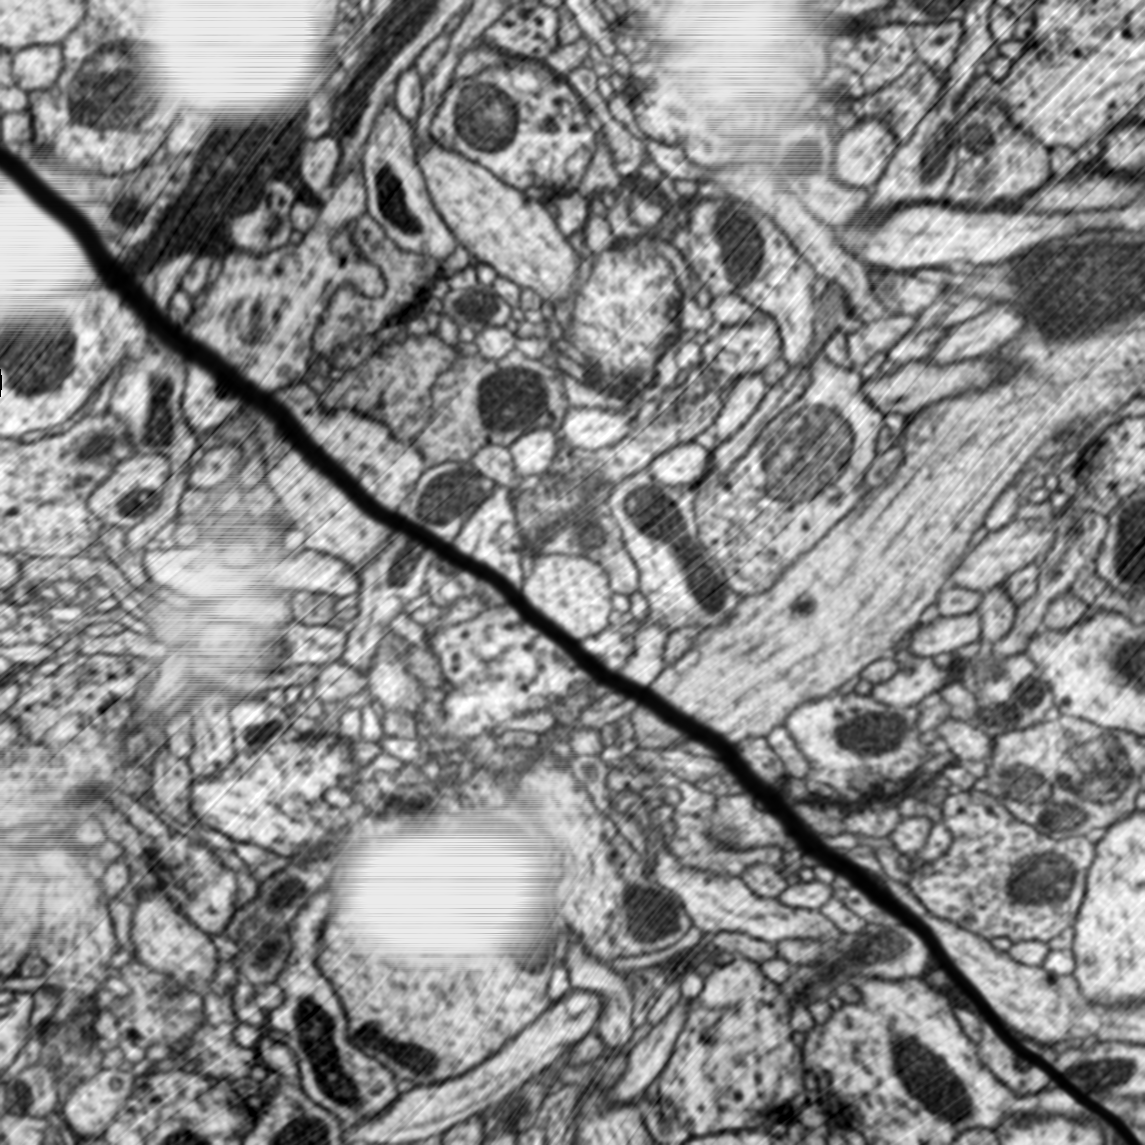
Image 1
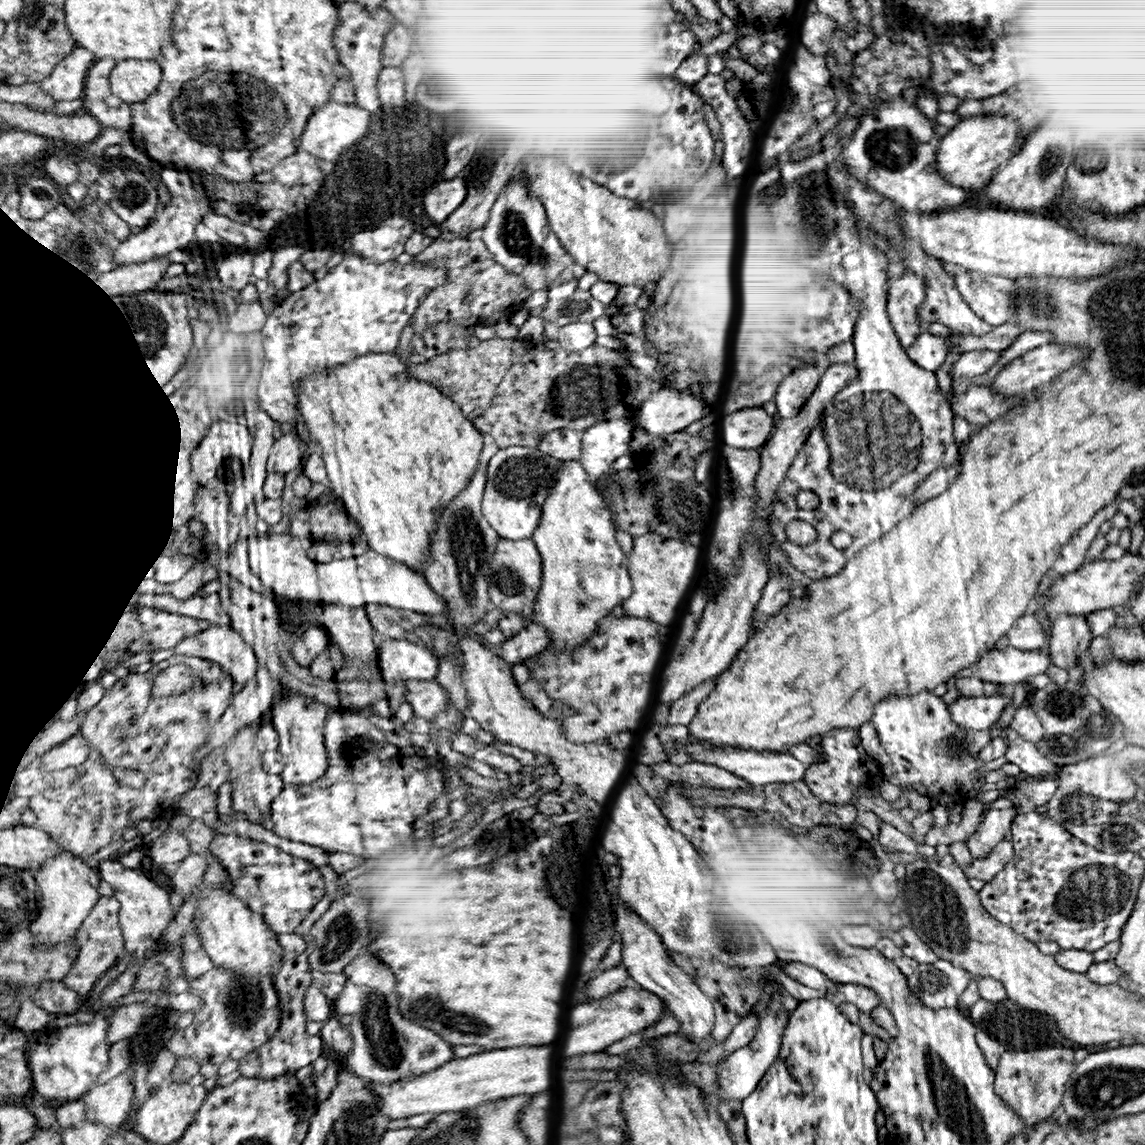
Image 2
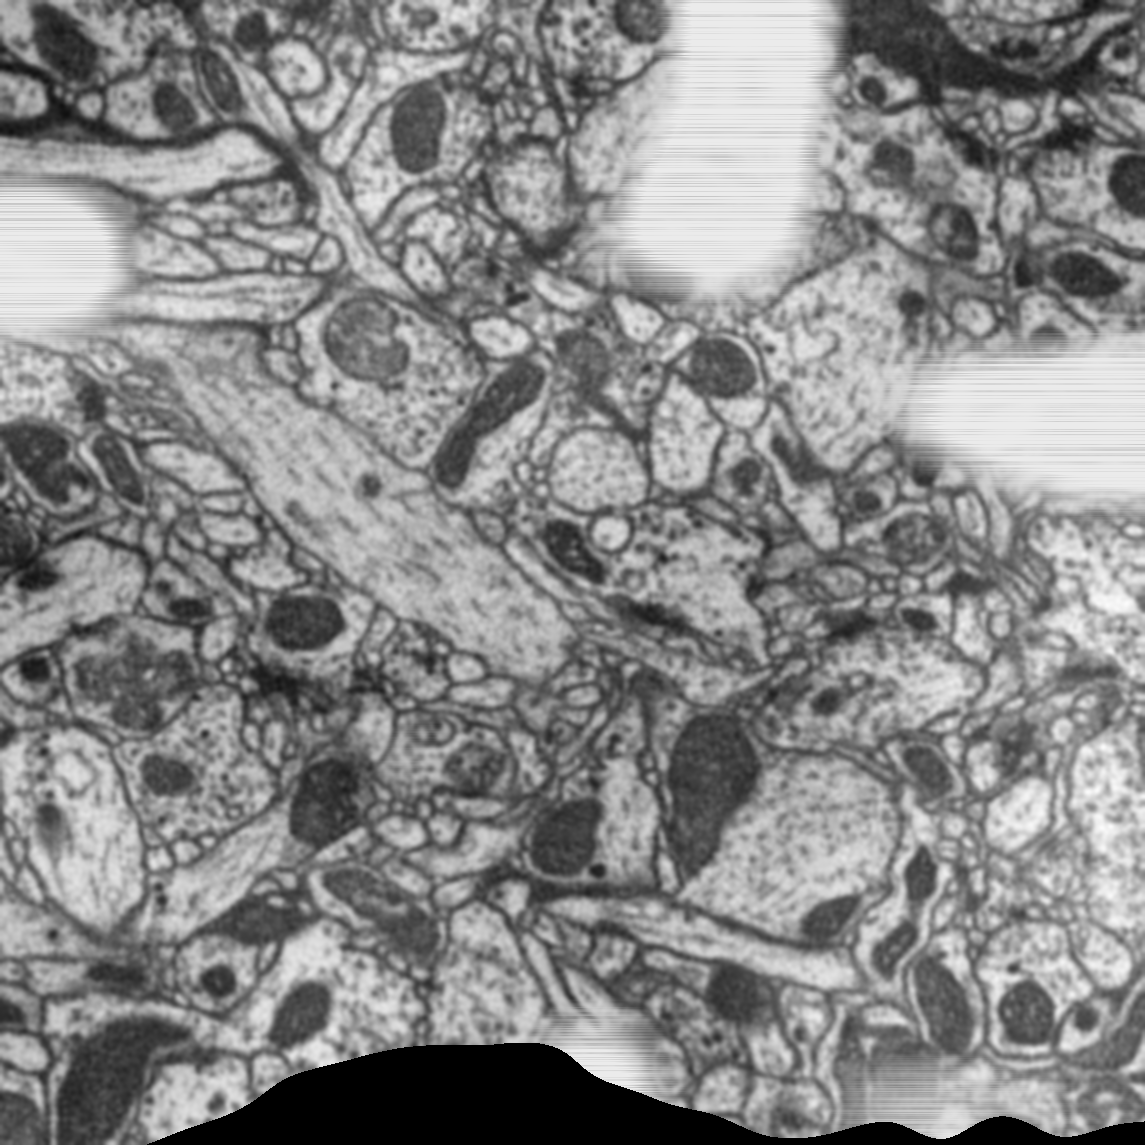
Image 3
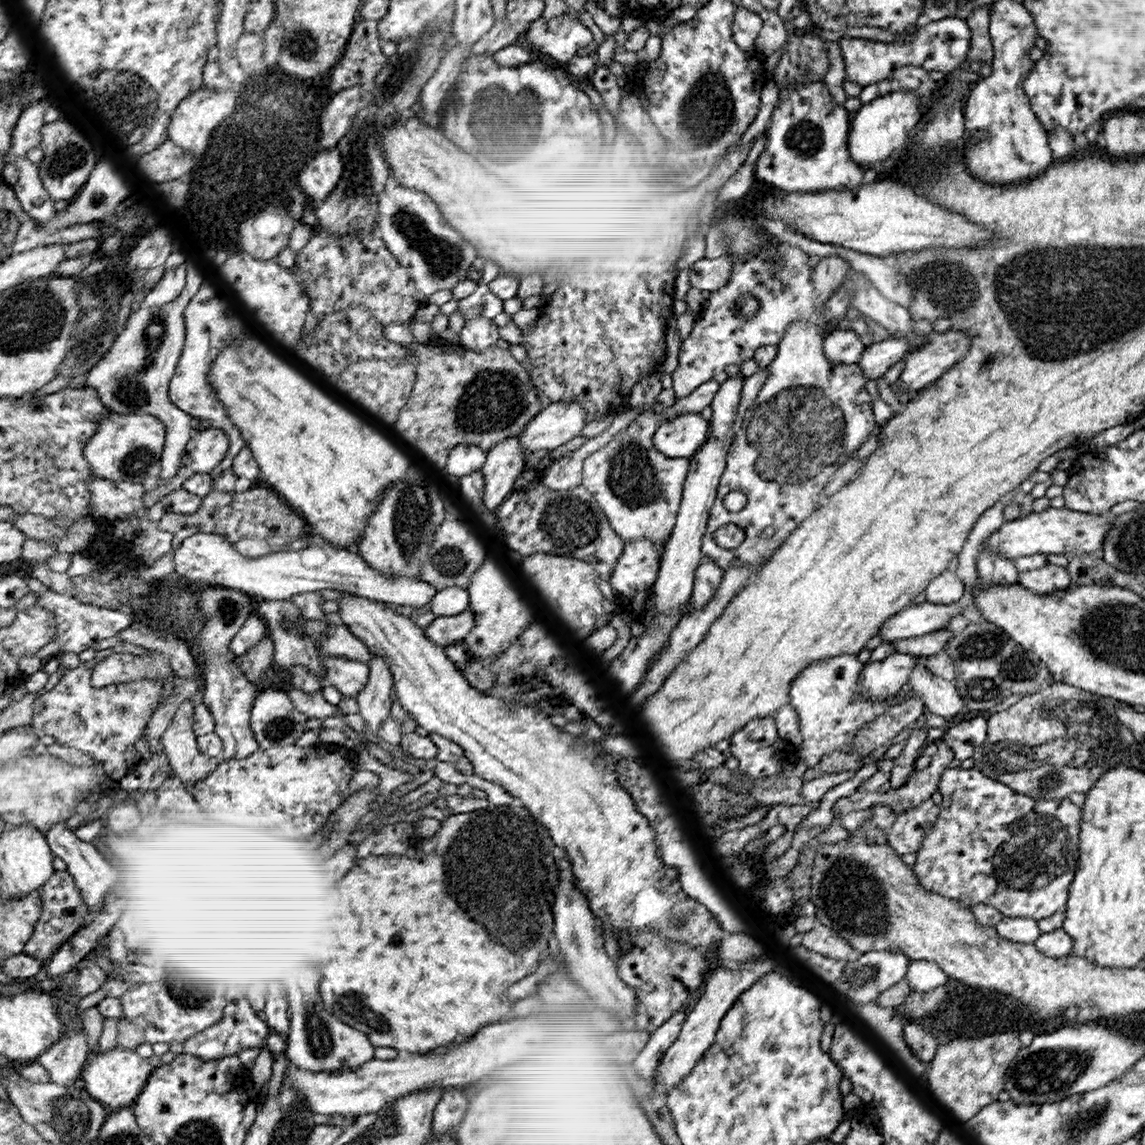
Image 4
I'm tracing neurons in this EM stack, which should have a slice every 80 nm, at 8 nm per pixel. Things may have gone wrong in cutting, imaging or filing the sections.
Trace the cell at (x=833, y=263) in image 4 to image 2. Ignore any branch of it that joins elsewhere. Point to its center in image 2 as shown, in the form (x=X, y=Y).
(x=906, y=294)

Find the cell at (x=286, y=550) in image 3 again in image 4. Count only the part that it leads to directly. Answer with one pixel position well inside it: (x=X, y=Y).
(x=886, y=679)

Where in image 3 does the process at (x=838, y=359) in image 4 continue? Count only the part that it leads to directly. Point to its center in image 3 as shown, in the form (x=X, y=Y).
(x=298, y=241)

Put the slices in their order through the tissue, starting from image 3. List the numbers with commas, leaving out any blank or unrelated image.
3, 1, 2, 4

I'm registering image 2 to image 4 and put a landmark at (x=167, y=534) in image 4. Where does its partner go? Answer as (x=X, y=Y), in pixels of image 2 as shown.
(x=250, y=540)

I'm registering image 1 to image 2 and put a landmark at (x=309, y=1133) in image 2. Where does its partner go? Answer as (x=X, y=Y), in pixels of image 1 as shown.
(x=255, y=1143)

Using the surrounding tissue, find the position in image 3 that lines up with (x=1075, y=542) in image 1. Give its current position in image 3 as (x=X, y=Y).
(x=108, y=465)

